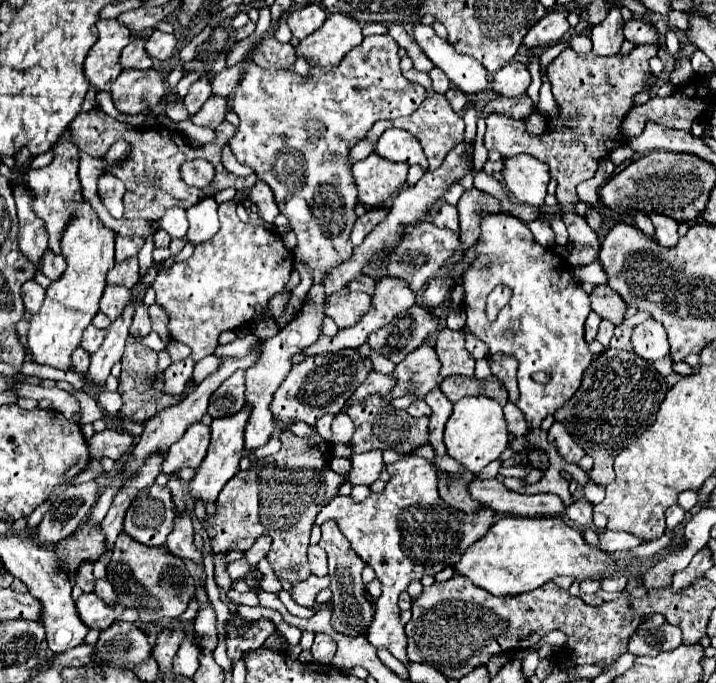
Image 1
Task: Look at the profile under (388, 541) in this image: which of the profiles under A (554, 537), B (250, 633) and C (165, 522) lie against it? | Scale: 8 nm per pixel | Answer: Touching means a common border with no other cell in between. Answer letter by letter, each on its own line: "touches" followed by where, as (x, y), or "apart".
A: touches (473, 543)
B: apart
C: apart

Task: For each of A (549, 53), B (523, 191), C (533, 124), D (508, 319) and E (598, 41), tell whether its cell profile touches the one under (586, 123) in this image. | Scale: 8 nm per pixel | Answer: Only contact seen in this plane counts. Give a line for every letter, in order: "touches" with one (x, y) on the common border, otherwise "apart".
A: touches (554, 59)
B: touches (534, 157)
C: touches (531, 131)
D: touches (567, 263)
E: touches (604, 55)

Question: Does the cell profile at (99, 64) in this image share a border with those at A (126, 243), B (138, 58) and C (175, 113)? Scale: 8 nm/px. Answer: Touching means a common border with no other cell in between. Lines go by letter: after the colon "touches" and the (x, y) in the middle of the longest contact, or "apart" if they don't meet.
A: apart
B: touches (121, 51)
C: apart

